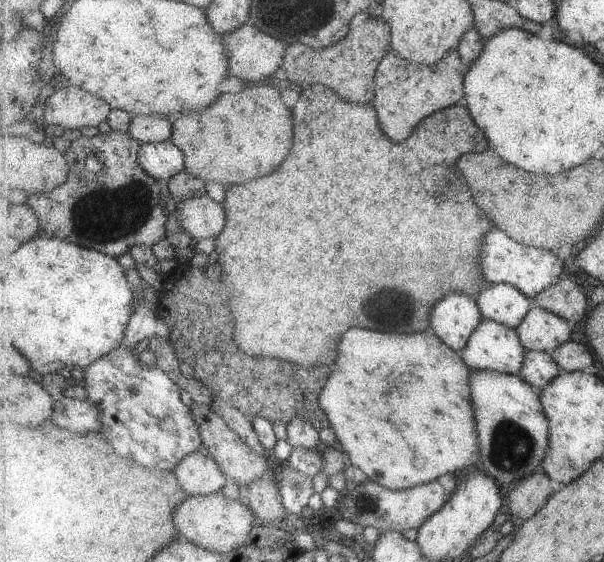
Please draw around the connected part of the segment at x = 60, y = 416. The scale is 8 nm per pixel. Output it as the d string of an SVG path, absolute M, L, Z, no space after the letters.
M64 396L61 400L56 401L55 412L53 412L51 421L61 428L76 433L88 433L97 430L99 410L89 400Z

